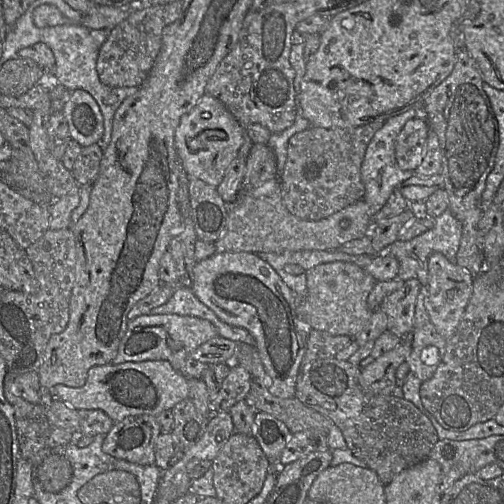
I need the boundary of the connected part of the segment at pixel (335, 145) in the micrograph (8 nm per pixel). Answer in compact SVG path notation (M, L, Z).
M393 116L351 128L309 127L292 136L288 142L286 163L279 175L282 200L287 210L302 220L317 221L363 199L365 187L361 179L361 166L367 146L375 133Z

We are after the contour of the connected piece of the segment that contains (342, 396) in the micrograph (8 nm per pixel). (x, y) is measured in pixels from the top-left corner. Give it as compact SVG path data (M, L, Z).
M335 357L317 360L298 373L295 397L307 407L330 419L342 432L353 455L364 461L368 468L376 472L383 485L387 485L404 469L428 458L439 439L430 420L412 402L393 395L365 392L360 386L360 373L361 368L348 360L337 360Z

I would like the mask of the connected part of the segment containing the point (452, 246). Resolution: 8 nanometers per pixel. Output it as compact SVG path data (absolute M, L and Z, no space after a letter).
M450 209L444 211L441 215L434 218L434 226L425 233L408 241L396 240L380 253L391 255L399 262L399 271L397 278L406 281L417 279L423 288L428 285L428 257L433 252L442 253L450 262L456 263L462 238L462 224L455 218Z

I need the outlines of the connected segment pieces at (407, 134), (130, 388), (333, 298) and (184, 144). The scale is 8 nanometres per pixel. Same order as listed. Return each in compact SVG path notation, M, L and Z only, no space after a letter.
M424 117L406 122L395 142L395 157L401 169L414 171L422 163L429 128Z
M148 360L93 366L88 370L87 380L83 386L72 388L58 384L49 390L55 399L65 402L76 410L101 410L114 422L119 422L128 416L144 414L156 417L162 411L173 409L177 403L189 397L187 378L176 371L166 360Z
M343 261L317 265L306 273L307 294L304 298L304 320L310 329L330 335L355 338L372 316L367 305L368 296L376 280L364 268Z
M204 94L196 106L184 114L175 131L175 147L181 165L190 178L217 187L238 156L244 142L244 128L217 98Z

